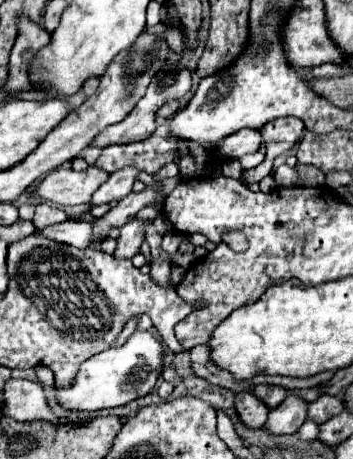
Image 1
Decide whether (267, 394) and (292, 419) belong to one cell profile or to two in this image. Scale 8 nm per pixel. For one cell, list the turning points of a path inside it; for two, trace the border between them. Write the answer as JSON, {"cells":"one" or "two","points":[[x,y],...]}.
{"cells":"two","points":[[270,410],[273,410],[274,408],[281,406],[282,402],[285,402],[286,396],[290,393]]}

